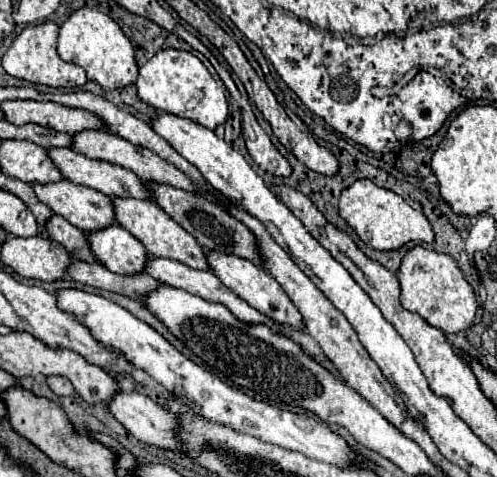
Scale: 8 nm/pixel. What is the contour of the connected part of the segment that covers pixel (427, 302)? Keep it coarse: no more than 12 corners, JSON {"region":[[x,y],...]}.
{"region":[[407,251],[401,305],[443,333],[471,327],[475,291],[451,255]]}

